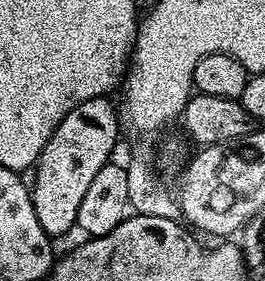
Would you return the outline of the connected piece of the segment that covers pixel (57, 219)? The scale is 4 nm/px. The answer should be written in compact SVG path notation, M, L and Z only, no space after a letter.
M107 95L96 96L66 114L34 165L36 177L30 180L34 214L38 214L38 222L42 222L49 238L64 236L76 228L78 208L90 182L94 182L94 174L113 159L112 151L116 139L121 139L122 129L117 105L108 100Z

